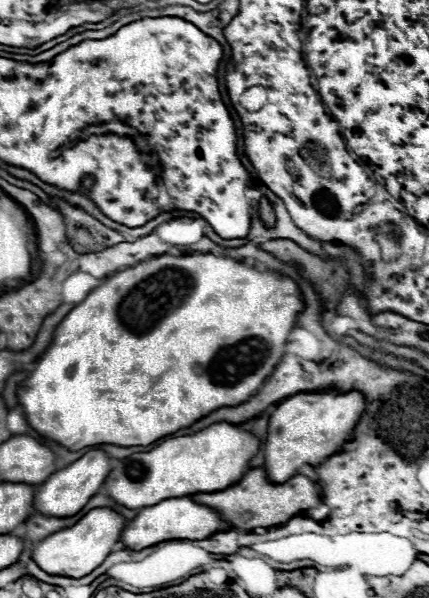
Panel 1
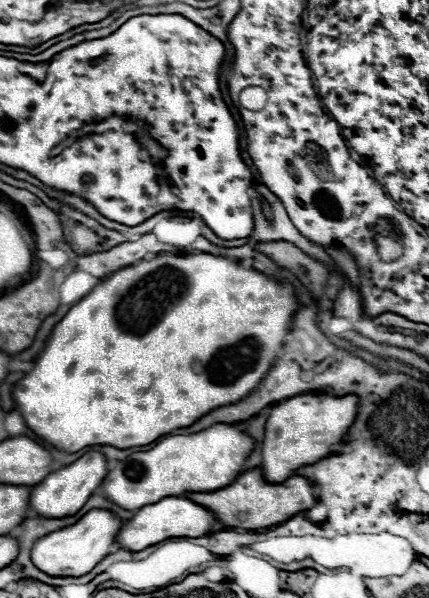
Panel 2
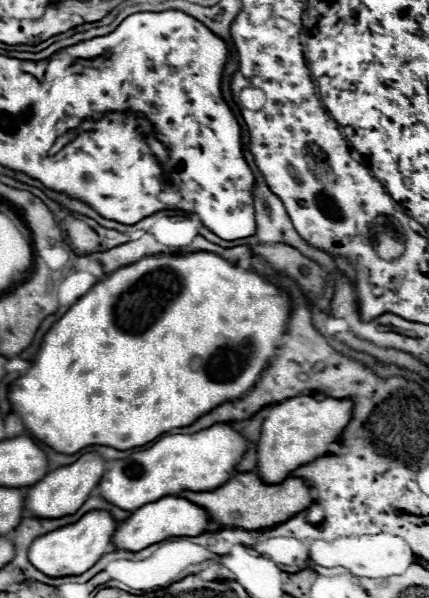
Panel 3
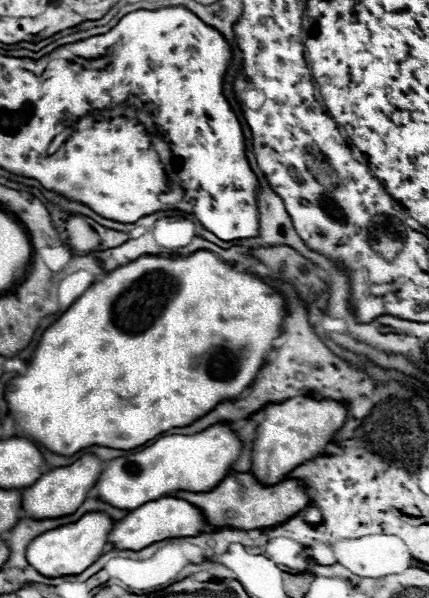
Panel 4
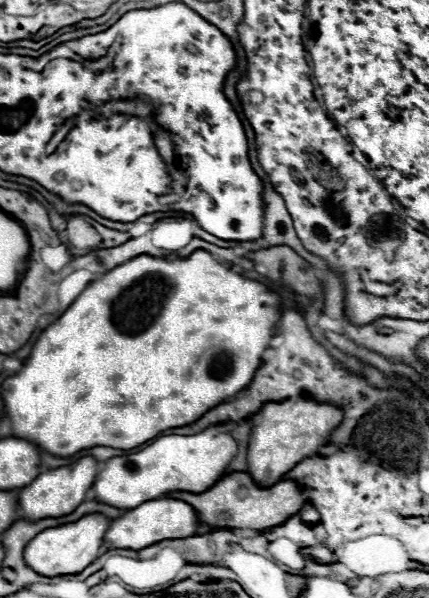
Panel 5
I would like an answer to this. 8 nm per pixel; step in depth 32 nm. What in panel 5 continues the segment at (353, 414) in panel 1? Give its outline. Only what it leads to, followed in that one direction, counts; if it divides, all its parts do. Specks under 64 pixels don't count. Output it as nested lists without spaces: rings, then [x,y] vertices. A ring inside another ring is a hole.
[[[288,398],[284,402],[268,402],[262,406],[260,418],[252,428],[252,438],[248,444],[248,474],[262,486],[274,486],[282,480],[286,472],[290,472],[304,458],[312,458],[318,454],[322,446],[326,446],[330,434],[342,424],[344,412],[342,408],[316,402],[310,398]]]

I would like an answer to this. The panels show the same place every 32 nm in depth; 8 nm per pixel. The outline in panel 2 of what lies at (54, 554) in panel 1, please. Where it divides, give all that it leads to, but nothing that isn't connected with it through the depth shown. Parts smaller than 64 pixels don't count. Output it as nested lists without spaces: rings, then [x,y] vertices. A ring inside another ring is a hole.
[[[96,508],[84,514],[74,526],[60,528],[40,538],[32,548],[32,562],[50,576],[76,576],[76,578],[84,576],[96,564],[100,564],[104,556],[110,554],[110,546],[116,542],[120,528],[122,528],[122,520],[114,512]]]

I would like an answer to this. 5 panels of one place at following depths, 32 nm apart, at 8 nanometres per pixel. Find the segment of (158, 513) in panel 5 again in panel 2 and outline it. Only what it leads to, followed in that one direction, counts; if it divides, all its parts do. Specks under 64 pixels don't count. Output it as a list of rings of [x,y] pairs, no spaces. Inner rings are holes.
[[[164,498],[156,504],[148,504],[140,508],[132,520],[126,520],[116,536],[116,542],[126,550],[138,552],[168,538],[202,538],[212,534],[218,528],[222,528],[222,524],[208,508],[188,498]]]

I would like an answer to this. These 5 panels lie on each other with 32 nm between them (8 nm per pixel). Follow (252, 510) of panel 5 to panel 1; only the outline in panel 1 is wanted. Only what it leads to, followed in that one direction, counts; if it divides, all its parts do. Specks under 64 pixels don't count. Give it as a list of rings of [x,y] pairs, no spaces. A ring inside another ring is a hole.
[[[264,468],[248,470],[248,474],[232,488],[208,492],[208,494],[196,494],[190,498],[200,500],[200,504],[208,504],[210,508],[220,508],[220,516],[224,516],[224,520],[228,520],[232,526],[242,530],[278,526],[294,518],[298,512],[304,512],[322,504],[322,496],[316,490],[316,482],[312,482],[308,476],[298,474],[284,484],[276,484],[268,480]]]

